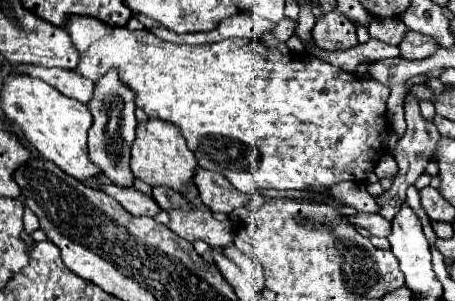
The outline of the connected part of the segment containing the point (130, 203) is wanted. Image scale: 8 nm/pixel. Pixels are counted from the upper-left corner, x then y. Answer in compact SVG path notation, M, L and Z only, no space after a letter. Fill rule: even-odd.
M100 186L102 192L106 192L108 196L112 196L114 200L118 200L130 214L134 216L156 216L160 210L160 206L146 194L138 192L136 188L122 188L122 186Z

